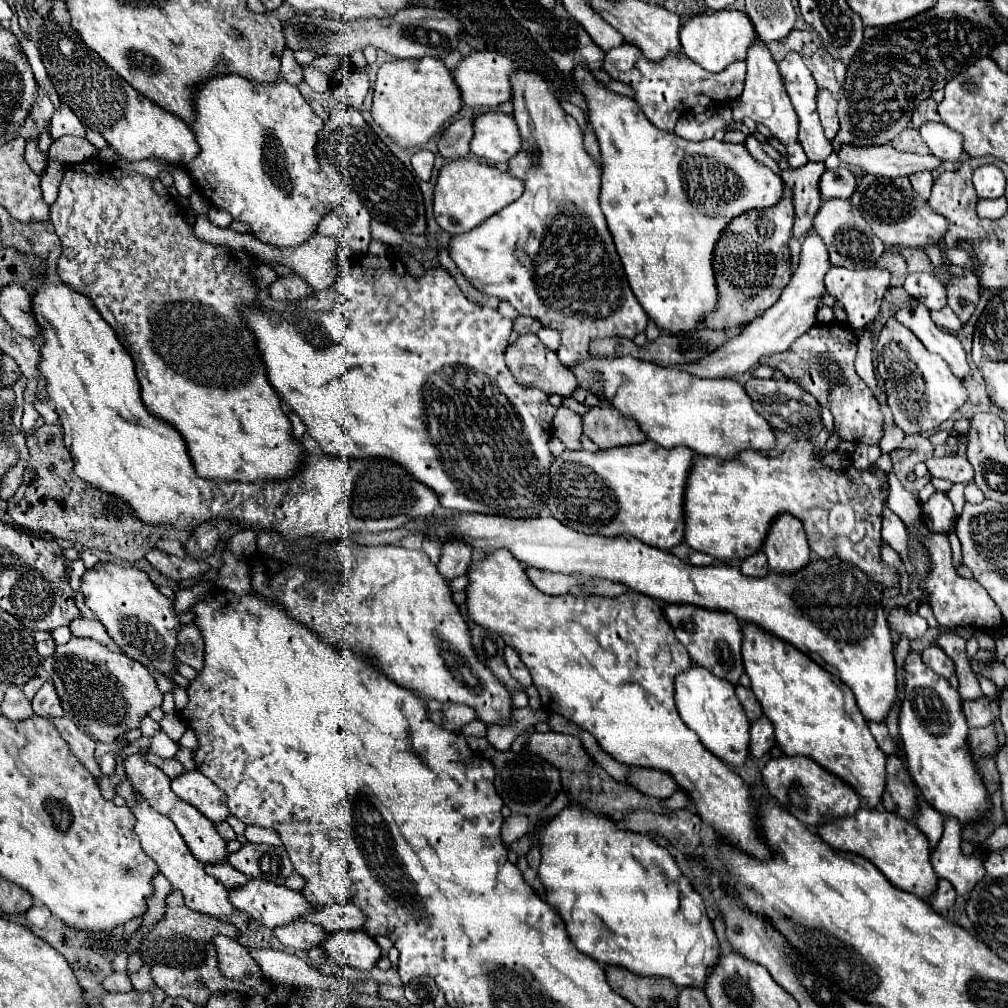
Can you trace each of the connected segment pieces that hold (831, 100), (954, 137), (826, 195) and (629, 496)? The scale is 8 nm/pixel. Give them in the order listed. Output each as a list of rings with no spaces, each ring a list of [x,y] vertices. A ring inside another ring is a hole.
[[[818,90],[816,102],[818,102],[818,114],[820,114],[820,122],[824,126],[824,134],[828,140],[832,140],[840,130],[838,102],[828,90]]]
[[[936,122],[924,124],[920,128],[920,136],[928,144],[930,152],[942,162],[958,162],[964,154],[960,134],[952,132],[946,124],[936,124]]]
[[[826,170],[820,178],[820,196],[822,200],[832,200],[832,198],[850,198],[856,190],[856,176],[846,170]]]
[[[652,440],[630,446],[616,446],[598,452],[586,450],[564,450],[550,466],[550,500],[554,502],[550,512],[564,526],[582,532],[582,534],[600,534],[600,536],[634,536],[640,542],[670,550],[682,542],[684,536],[684,516],[682,516],[682,498],[686,476],[694,452],[688,448],[662,448]]]

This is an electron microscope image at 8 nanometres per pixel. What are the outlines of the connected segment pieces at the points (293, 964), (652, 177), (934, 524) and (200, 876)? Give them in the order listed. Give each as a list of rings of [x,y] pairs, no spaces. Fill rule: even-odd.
[[[248,950],[256,964],[264,970],[264,976],[278,984],[288,986],[306,986],[306,988],[330,988],[344,986],[344,980],[336,980],[332,976],[324,976],[318,968],[306,964],[298,956],[290,956],[286,952],[276,950]]]
[[[584,64],[574,68],[574,84],[588,104],[590,126],[600,144],[600,206],[620,254],[628,284],[658,328],[668,332],[690,330],[692,326],[698,326],[712,306],[716,306],[712,250],[716,246],[716,238],[720,238],[720,230],[724,230],[728,218],[734,218],[744,210],[774,206],[784,194],[780,176],[756,162],[742,144],[726,144],[714,138],[692,142],[692,160],[686,160],[686,140],[676,134],[656,130],[632,98],[610,92]]]
[[[934,492],[926,504],[922,504],[922,512],[930,532],[948,532],[954,526],[954,508],[944,492]]]
[[[136,794],[136,800],[138,800],[138,806],[134,808],[134,816],[136,816],[134,832],[138,834],[144,852],[158,864],[158,870],[170,880],[170,884],[176,890],[180,890],[184,894],[186,906],[190,910],[196,910],[196,912],[202,912],[208,916],[216,916],[216,918],[226,918],[232,912],[236,912],[236,908],[228,900],[228,890],[224,888],[224,884],[204,872],[204,864],[192,856],[186,842],[178,834],[176,826],[162,814],[156,814],[156,810],[152,810],[138,794]]]

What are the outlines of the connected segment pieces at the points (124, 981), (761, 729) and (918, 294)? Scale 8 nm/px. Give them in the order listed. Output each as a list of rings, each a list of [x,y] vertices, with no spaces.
[[[110,974],[110,976],[102,982],[102,988],[104,988],[106,992],[130,992],[130,990],[132,990],[132,984],[130,984],[128,974]]]
[[[764,716],[756,722],[752,722],[752,726],[750,726],[750,754],[754,758],[762,758],[774,744],[776,744],[776,740],[774,740],[772,722]]]
[[[908,274],[904,290],[930,310],[940,310],[946,306],[946,288],[930,274]]]

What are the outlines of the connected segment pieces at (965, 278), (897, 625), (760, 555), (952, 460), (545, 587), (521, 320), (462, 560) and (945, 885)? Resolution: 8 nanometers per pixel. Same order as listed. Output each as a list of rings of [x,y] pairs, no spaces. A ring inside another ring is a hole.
[[[964,268],[962,276],[956,276],[950,280],[948,306],[962,322],[968,322],[976,302],[978,302],[978,282],[974,274],[968,268]]]
[[[896,606],[888,612],[888,626],[892,632],[896,632],[900,638],[906,636],[908,640],[916,640],[920,638],[926,630],[928,624],[924,618],[920,618],[918,614],[912,614],[908,608],[904,606]]]
[[[758,550],[756,554],[744,558],[740,570],[742,570],[744,576],[754,576],[754,578],[760,578],[760,576],[768,574],[770,568],[768,568],[768,562],[766,562],[766,554],[762,550]]]
[[[950,456],[950,458],[928,458],[926,468],[932,476],[936,478],[946,478],[950,482],[972,482],[974,478],[974,470],[970,466],[970,462],[964,456]]]
[[[526,568],[526,574],[528,574],[530,582],[540,592],[550,594],[550,596],[568,594],[570,590],[574,590],[578,586],[578,578],[566,576],[566,574],[560,574],[560,572],[546,572],[546,570],[538,570],[538,568]]]
[[[518,316],[514,320],[514,330],[520,334],[536,334],[542,328],[540,322],[536,322],[534,318],[526,318],[526,316]]]
[[[448,538],[442,546],[438,572],[446,580],[454,580],[454,578],[466,574],[470,560],[472,560],[472,546],[468,546],[466,542],[462,542],[458,538]]]
[[[938,880],[938,886],[928,902],[936,912],[942,912],[948,910],[954,904],[954,900],[956,900],[956,892],[952,890],[952,884],[948,880]]]

